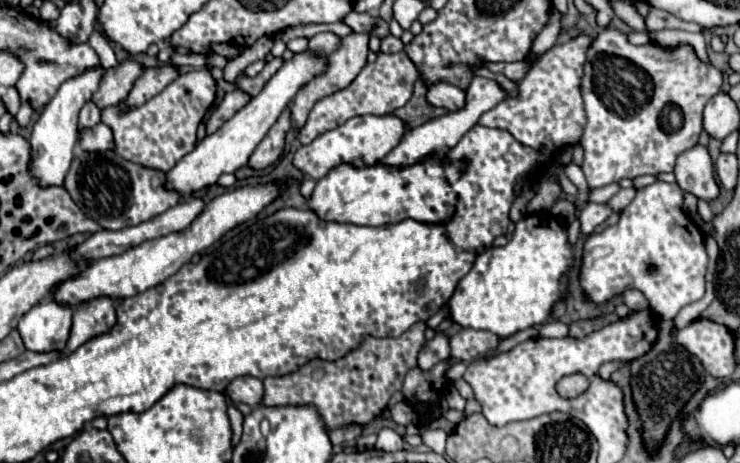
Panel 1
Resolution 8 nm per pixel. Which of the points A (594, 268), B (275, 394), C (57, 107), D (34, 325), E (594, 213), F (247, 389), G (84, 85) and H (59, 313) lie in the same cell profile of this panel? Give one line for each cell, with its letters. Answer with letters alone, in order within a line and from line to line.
A
B
C G
D H
E
F

